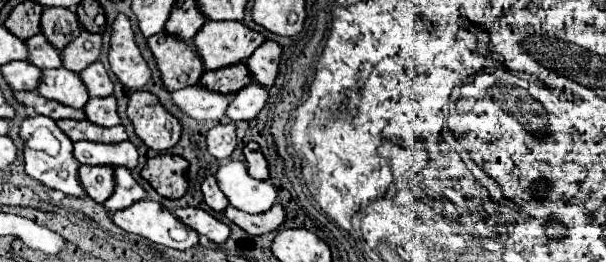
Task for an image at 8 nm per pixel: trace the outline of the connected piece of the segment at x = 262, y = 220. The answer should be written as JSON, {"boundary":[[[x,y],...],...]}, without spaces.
{"boundary":[[[275,203],[267,213],[259,213],[259,215],[243,213],[243,211],[229,205],[223,211],[223,215],[227,219],[231,219],[233,223],[237,223],[241,229],[245,229],[251,235],[265,235],[265,233],[277,231],[287,221],[287,211],[281,203]]]}

